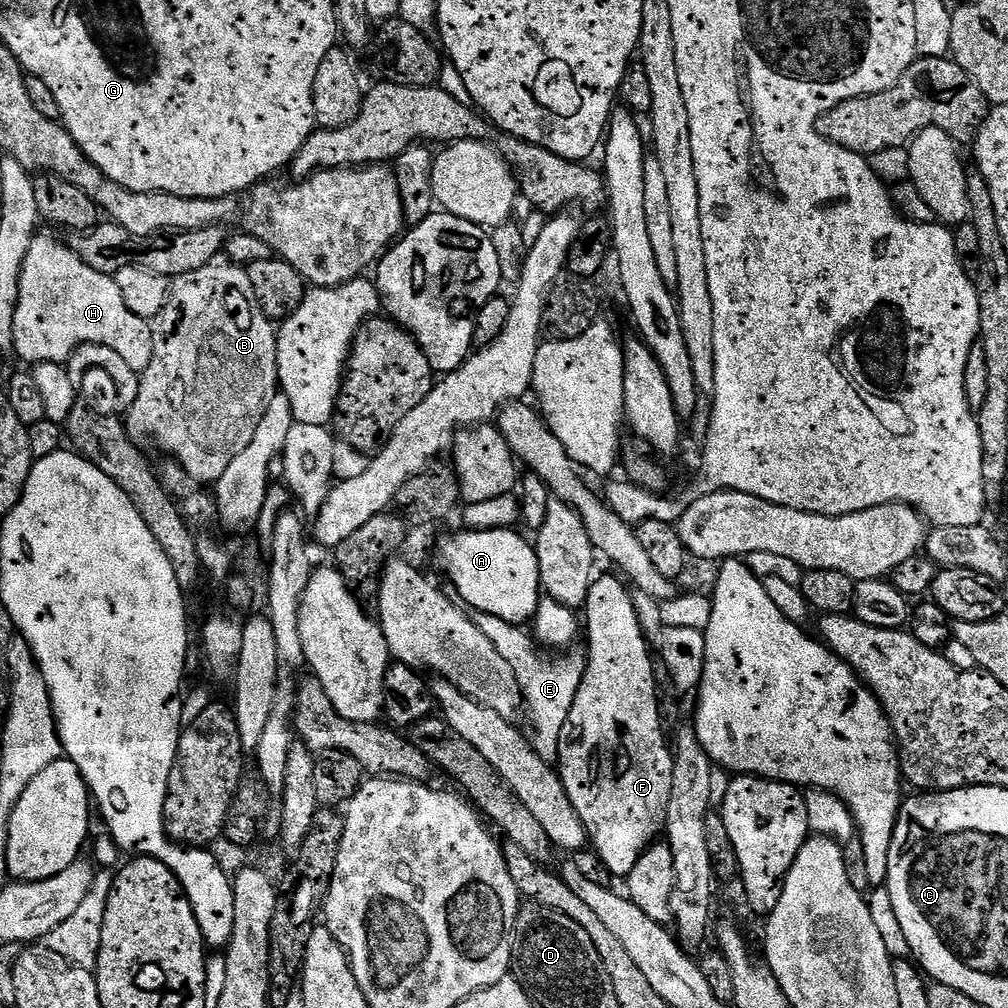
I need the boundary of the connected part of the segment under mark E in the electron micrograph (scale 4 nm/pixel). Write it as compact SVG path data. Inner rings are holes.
M472 612L471 619L482 634L494 644L494 650L502 654L510 670L514 670L514 678L524 693L526 716L532 719L530 743L533 750L547 764L555 765L559 761L558 742L562 734L562 726L566 726L566 718L570 718L570 706L574 706L574 694L578 694L578 686L584 677L585 657L556 656L551 660L539 652L537 641L528 638L525 629L518 624L502 622L502 618L494 618L490 614ZM537 648L537 649L536 649Z

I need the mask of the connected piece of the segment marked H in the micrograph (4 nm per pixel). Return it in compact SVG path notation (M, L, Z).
M44 234L37 235L30 242L30 250L26 250L26 262L22 262L12 352L20 355L28 366L46 362L64 364L81 344L110 346L125 360L126 366L139 374L150 366L152 326L138 318L138 314L130 314L113 277L90 270L82 258L68 249L67 243L59 244Z

